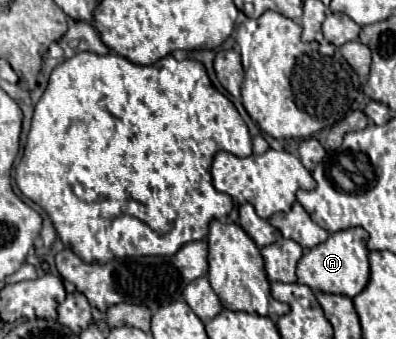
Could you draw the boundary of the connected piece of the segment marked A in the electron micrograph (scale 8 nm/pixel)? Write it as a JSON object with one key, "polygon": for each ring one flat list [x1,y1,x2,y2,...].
{"polygon":[[352,227,346,231,332,233,324,243,304,251,298,263,298,283,308,285,312,291,324,293,340,293,346,297,356,297,370,279,370,263,368,263,368,231,362,227]]}

